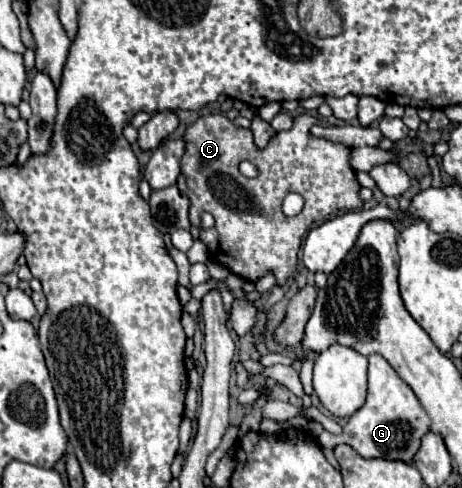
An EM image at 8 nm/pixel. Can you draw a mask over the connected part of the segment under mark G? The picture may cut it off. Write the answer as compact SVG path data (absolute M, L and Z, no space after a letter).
M381 354L367 356L369 360L369 390L367 402L349 418L340 435L324 430L318 437L324 448L333 449L337 444L349 444L363 458L387 458L413 462L419 450L421 436L429 430L429 416L419 404L415 392L397 376L391 364Z

